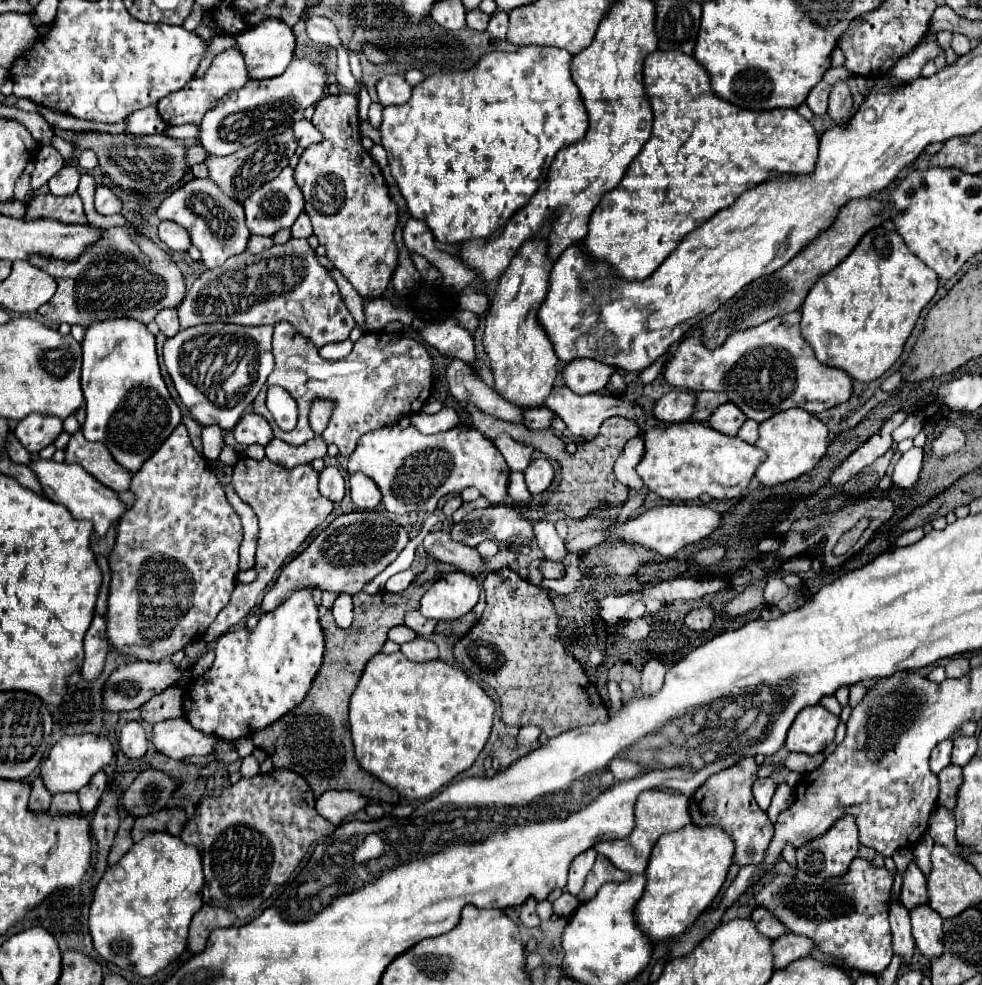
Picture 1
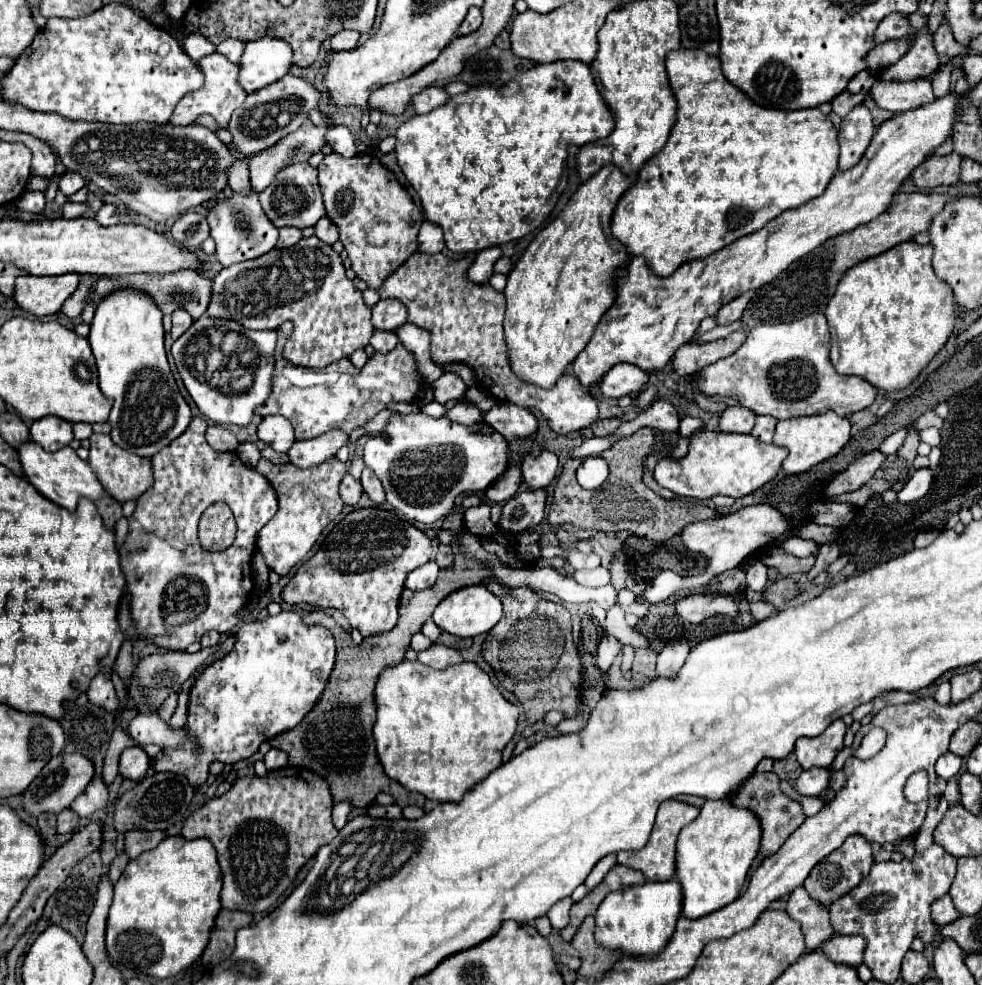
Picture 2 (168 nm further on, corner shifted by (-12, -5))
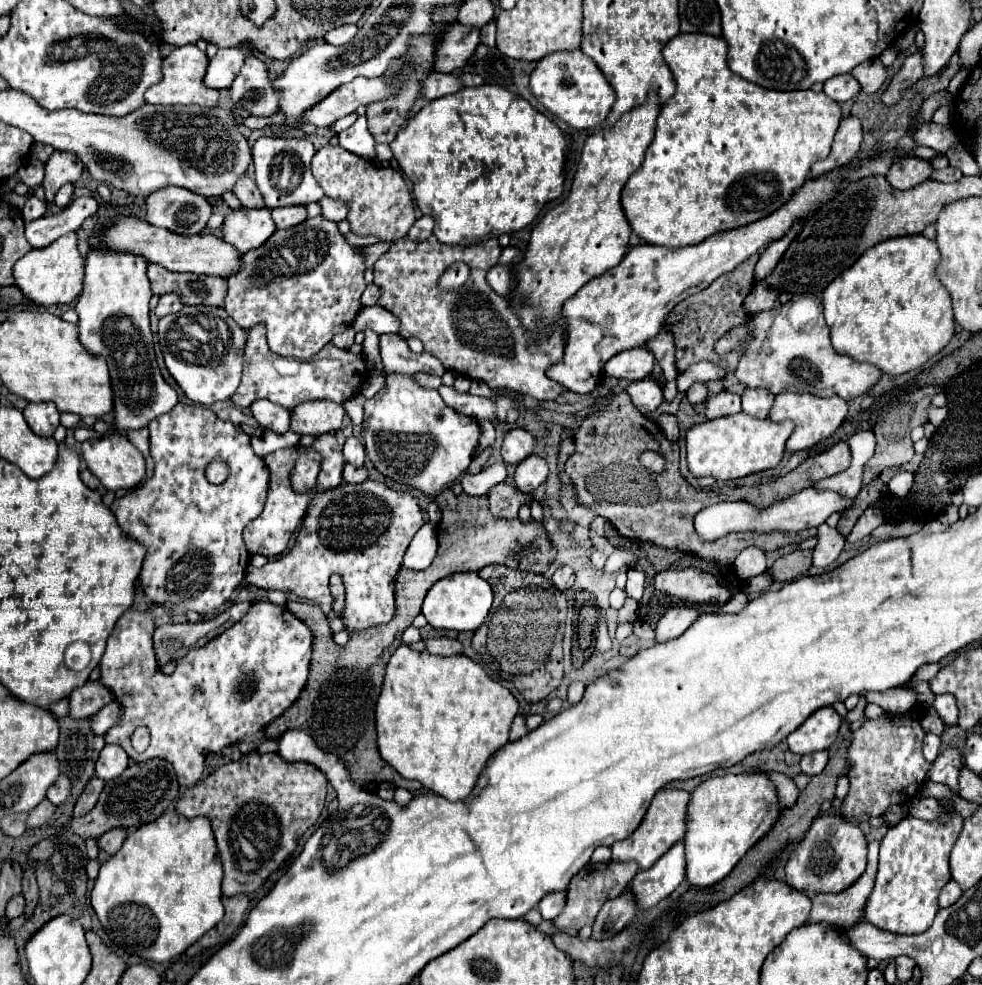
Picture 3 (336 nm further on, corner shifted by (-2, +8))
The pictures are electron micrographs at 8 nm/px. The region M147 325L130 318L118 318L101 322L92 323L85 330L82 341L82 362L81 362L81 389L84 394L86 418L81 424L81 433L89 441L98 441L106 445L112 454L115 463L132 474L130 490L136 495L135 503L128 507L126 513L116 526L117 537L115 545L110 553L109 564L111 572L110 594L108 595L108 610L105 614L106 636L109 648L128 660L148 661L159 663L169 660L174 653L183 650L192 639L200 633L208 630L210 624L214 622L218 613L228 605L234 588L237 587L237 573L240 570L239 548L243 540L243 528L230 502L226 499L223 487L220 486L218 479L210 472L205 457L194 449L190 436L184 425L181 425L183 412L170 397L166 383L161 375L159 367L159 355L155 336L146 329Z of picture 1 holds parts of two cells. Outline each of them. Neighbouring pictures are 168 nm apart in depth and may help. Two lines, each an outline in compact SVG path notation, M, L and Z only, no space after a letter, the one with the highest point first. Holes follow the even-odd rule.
M130 318L92 323L81 344L81 389L86 412L81 433L89 441L106 445L114 462L130 474L138 473L183 417L162 378L155 336L146 327Z
M178 424L170 437L162 442L159 449L155 450L154 455L142 465L138 473L132 474L132 480L129 488L135 495L137 500L128 507L126 513L116 526L117 537L115 545L110 553L109 564L111 572L110 594L108 595L108 610L105 614L106 636L109 648L120 655L125 656L128 660L148 661L159 663L163 660L169 660L174 653L183 650L186 645L192 642L192 639L200 633L208 630L210 624L214 622L218 613L228 605L234 588L237 587L237 573L240 570L239 548L243 540L243 528L234 509L230 506L230 502L226 499L223 487L220 486L218 479L210 472L205 457L194 449L190 436L184 425Z

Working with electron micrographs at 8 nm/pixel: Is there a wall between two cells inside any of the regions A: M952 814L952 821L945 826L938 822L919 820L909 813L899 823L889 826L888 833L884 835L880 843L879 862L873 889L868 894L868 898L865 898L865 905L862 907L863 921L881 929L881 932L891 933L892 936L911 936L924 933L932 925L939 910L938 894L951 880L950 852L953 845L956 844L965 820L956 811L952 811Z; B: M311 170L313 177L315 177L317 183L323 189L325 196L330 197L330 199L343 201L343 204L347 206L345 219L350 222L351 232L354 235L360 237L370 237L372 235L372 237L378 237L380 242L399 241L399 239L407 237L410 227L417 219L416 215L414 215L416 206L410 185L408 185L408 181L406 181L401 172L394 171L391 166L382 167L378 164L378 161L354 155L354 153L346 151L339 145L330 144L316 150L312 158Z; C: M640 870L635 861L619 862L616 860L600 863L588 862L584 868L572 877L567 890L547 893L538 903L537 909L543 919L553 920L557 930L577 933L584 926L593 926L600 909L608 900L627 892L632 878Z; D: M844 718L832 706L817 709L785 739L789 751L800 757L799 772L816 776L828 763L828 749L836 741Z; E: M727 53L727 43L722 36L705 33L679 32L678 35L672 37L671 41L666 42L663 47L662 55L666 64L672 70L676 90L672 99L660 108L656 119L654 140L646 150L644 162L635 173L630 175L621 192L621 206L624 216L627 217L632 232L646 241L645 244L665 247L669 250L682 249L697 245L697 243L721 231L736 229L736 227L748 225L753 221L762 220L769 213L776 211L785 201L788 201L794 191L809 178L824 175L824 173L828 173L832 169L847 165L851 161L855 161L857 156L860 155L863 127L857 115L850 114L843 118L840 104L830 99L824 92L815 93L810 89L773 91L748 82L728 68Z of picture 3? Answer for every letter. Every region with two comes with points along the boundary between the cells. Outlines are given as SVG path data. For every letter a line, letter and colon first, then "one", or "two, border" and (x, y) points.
A: one
B: one
C: two, border (567, 890), (565, 905), (553, 920)
D: two, border (827, 750), (808, 752), (800, 757)
E: two, border (842, 117), (835, 130), (829, 152), (810, 168), (809, 177)

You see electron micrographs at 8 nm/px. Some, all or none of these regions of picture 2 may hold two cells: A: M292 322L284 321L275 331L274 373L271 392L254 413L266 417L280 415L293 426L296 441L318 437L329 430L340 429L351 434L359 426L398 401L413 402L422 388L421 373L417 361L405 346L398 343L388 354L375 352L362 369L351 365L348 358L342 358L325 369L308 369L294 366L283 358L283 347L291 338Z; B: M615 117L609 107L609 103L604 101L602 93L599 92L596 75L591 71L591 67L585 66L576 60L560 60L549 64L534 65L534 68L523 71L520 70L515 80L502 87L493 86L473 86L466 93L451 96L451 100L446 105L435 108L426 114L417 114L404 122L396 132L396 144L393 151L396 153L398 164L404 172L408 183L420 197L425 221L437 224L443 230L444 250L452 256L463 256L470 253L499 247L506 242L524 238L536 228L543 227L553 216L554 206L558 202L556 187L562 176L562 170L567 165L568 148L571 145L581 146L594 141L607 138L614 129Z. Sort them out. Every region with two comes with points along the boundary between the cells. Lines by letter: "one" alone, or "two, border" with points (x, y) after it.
A: one
B: one

